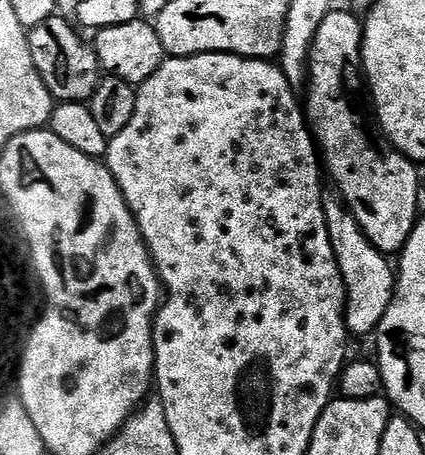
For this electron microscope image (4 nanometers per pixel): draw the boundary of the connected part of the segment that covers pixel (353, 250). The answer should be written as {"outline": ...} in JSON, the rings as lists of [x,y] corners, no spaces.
{"outline":[[[328,195],[323,202],[327,215],[329,242],[333,246],[333,254],[337,258],[337,266],[343,279],[345,297],[345,315],[347,330],[352,337],[370,337],[378,328],[381,318],[385,318],[385,310],[389,310],[391,299],[395,293],[396,269],[384,253],[378,252],[371,245],[369,238],[361,230],[357,218],[349,211],[338,195]]]}

